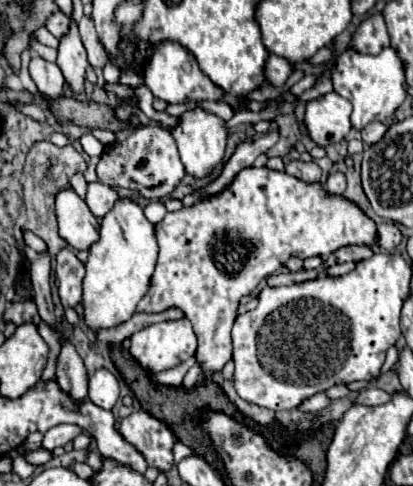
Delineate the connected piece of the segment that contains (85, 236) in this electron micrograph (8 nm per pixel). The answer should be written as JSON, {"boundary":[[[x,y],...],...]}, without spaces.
{"boundary":[[[72,186],[56,194],[58,234],[76,250],[88,250],[98,240],[98,220]]]}

